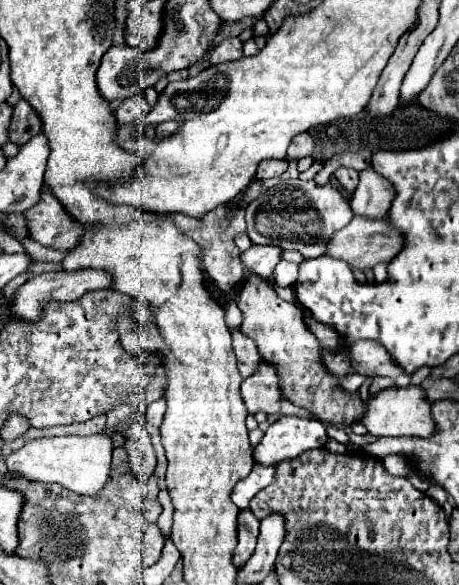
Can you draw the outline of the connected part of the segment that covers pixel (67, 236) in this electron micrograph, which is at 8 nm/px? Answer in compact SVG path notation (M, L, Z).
M45 186L41 190L41 200L33 208L25 212L27 228L33 240L43 246L53 246L59 250L69 250L77 246L77 242L85 236L89 224L79 224L65 206L53 196L53 192Z

